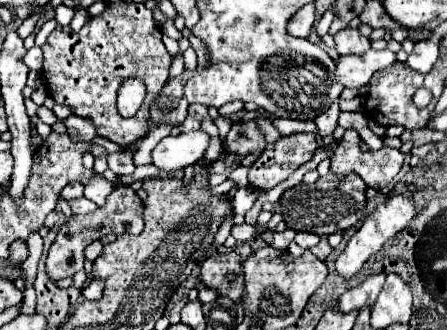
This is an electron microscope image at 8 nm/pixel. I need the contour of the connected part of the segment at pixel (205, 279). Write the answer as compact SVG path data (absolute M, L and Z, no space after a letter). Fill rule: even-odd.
M242 243L226 253L214 253L202 265L202 283L216 289L222 297L230 297L234 301L242 301L244 293L244 275L242 263L252 253L250 245Z

